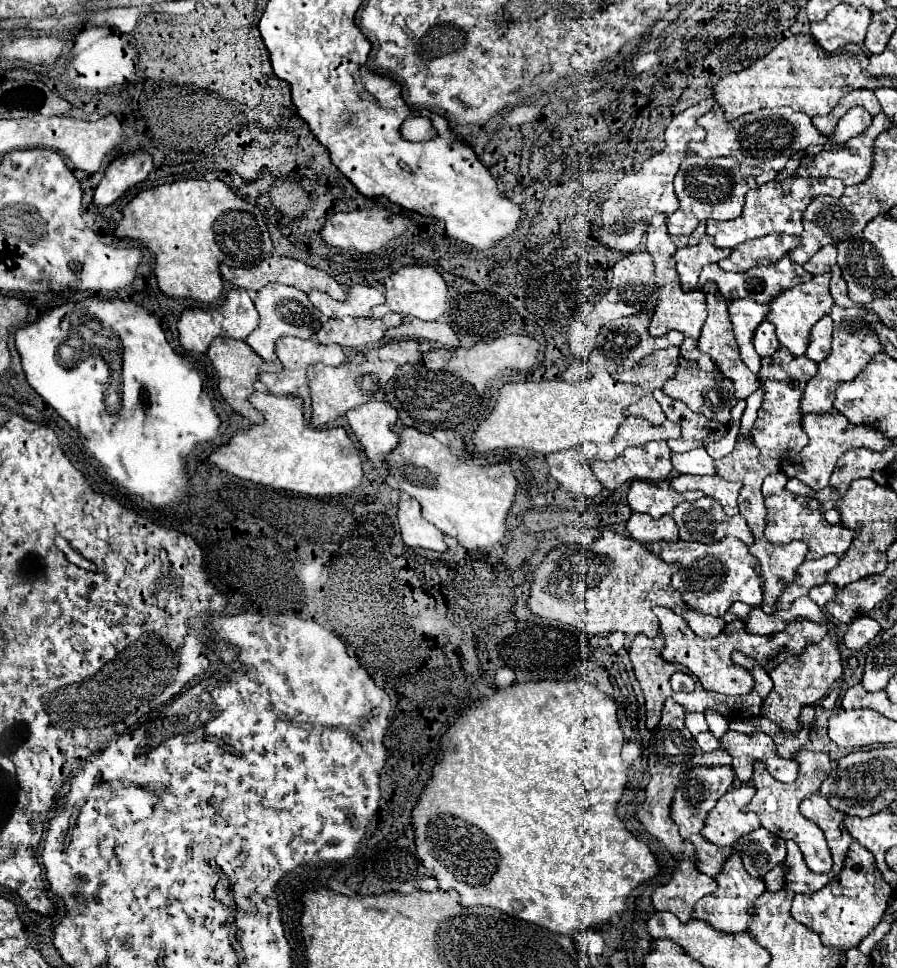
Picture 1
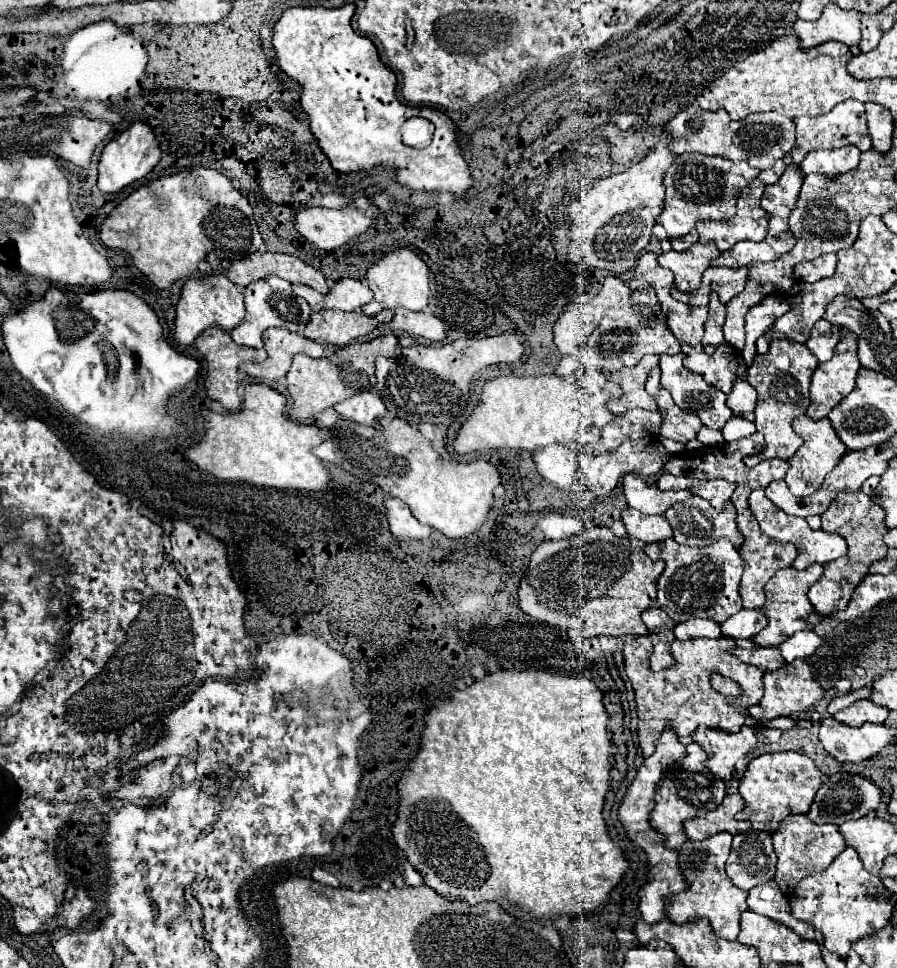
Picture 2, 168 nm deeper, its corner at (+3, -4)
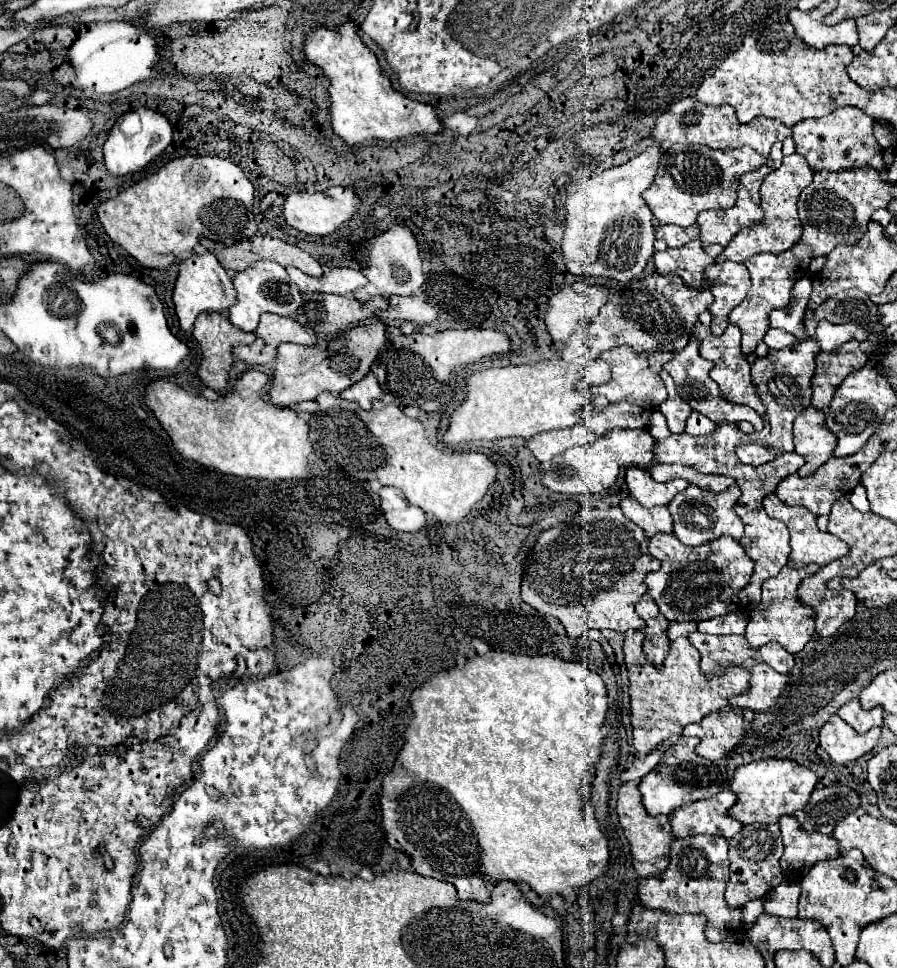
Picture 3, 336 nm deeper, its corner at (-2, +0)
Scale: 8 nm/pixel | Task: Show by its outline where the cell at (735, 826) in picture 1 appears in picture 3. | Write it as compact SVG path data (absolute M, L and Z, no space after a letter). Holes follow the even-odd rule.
M723 790L707 800L691 802L683 808L677 808L669 822L673 826L675 838L695 836L695 834L721 834L725 838L735 836L743 828L741 822L731 820L729 808L735 804L737 796L731 790Z

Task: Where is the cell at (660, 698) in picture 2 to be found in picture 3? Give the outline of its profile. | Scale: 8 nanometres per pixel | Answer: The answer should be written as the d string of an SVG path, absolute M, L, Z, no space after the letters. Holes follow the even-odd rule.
M635 630L627 634L623 642L625 664L629 670L631 724L633 724L635 750L639 752L639 756L647 756L661 742L679 736L687 724L699 722L703 720L703 716L727 708L731 696L739 696L751 690L749 684L751 672L749 668L743 668L739 664L727 664L721 674L705 674L699 668L699 652L693 648L693 644L687 638L677 638L675 642L671 642L669 656L665 658L663 666L653 666L645 658L643 640L645 634L641 630ZM677 648L681 652L675 652ZM687 648L689 652L685 652ZM679 658L681 662L677 662Z

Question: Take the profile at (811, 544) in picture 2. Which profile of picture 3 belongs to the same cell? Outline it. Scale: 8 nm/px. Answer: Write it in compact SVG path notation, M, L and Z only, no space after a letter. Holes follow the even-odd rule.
M769 494L769 496L763 498L763 508L765 508L765 512L767 512L771 518L781 520L781 522L789 528L789 532L791 532L789 566L793 566L793 568L805 568L805 566L811 564L811 562L815 562L815 564L819 564L819 566L825 566L825 564L829 564L831 560L841 558L841 556L845 556L845 554L849 552L849 546L847 546L843 540L835 538L835 536L829 534L829 532L821 532L821 530L817 528L815 514L807 512L807 508L787 506L787 504L783 504L781 500L777 500L775 494Z

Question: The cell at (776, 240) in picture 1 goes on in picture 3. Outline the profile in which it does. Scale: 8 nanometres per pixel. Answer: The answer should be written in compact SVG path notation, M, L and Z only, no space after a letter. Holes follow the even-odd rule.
M791 154L783 158L781 168L773 170L761 188L761 208L765 210L765 218L761 224L757 224L755 228L743 228L739 230L731 242L725 246L725 250L717 256L717 262L723 260L733 260L733 262L745 262L747 258L761 254L761 252L771 252L771 254L779 254L785 252L787 248L791 248L799 238L801 238L801 222L797 216L797 198L801 194L801 190L805 186L811 184L813 178L813 170L809 168L807 160L803 160L803 156L799 154Z

